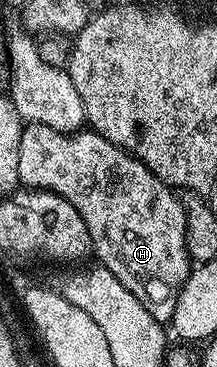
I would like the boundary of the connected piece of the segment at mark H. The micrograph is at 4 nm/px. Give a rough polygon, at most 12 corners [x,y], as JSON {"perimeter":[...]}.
{"perimeter":[[26,124],[19,182],[71,203],[155,320],[189,278],[185,206],[92,131]]}

